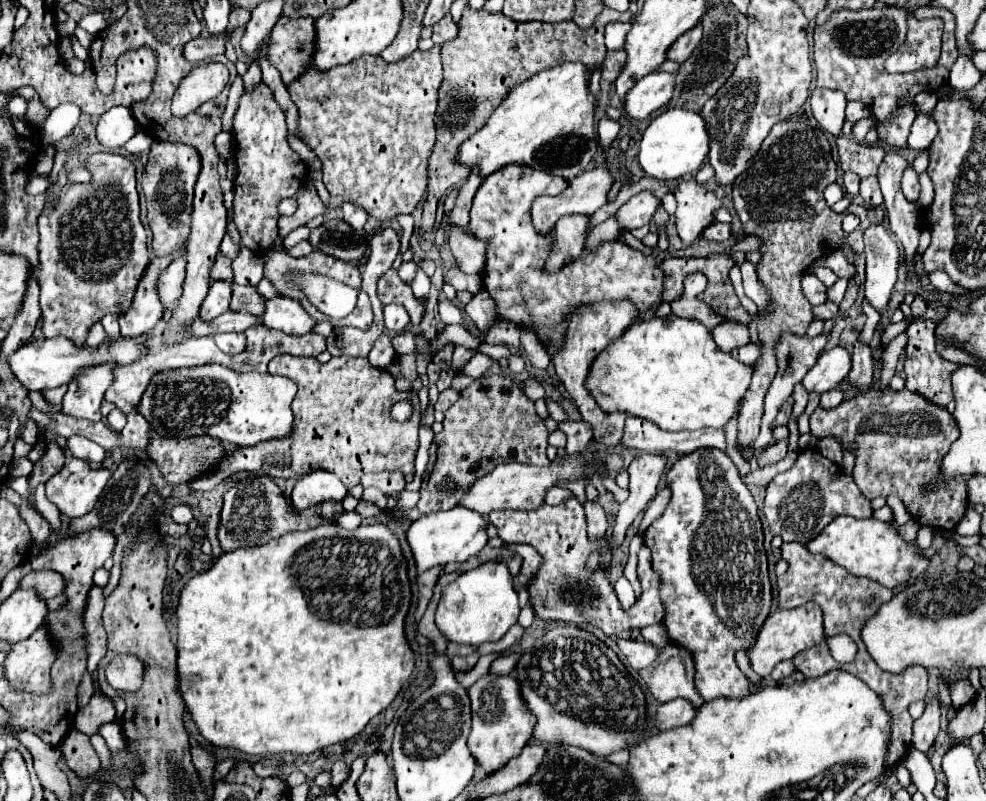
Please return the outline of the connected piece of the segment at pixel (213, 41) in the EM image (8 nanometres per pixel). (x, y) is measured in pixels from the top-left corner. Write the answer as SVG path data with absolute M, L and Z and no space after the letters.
M224 32L220 34L220 38L196 38L196 40L190 40L186 46L184 46L184 56L188 62L202 62L206 58L212 58L216 54L224 54L226 52L226 40L230 36Z

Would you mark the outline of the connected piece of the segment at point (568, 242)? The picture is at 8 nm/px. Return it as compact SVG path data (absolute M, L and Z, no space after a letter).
M570 214L560 218L560 222L556 222L556 250L552 252L550 260L548 260L548 270L554 272L558 268L562 268L568 260L580 256L584 242L586 242L586 230L590 228L590 218L588 214Z

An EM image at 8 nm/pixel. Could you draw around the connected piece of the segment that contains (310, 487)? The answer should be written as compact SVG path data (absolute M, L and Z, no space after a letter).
M318 470L296 482L292 490L292 506L296 510L306 510L326 500L344 500L346 496L346 486L334 474Z

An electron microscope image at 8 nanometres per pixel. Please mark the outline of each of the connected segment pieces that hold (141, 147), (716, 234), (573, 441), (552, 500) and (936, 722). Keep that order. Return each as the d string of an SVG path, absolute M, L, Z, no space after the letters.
M138 132L134 138L130 138L130 140L124 144L124 148L126 148L130 154L138 156L138 154L148 152L150 150L152 142L154 142L154 140L152 140L152 136L150 136L150 134Z
M710 224L702 236L714 242L728 242L732 236L732 224Z
M564 420L558 424L558 428L568 436L568 444L566 444L568 454L574 454L574 452L584 452L586 456L590 454L588 442L592 440L592 428L588 426L588 422Z
M550 488L548 492L546 492L546 504L550 504L550 506L558 506L560 502L566 502L568 498L572 498L574 494L570 492L570 490L566 490L566 488Z
M932 696L930 702L926 704L924 714L914 720L914 732L912 732L912 748L918 748L920 752L926 752L932 742L938 736L938 728L940 728L940 708L936 698Z

